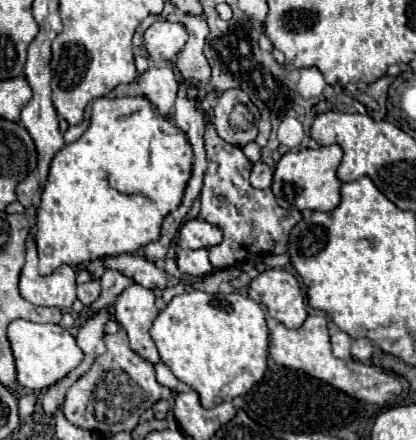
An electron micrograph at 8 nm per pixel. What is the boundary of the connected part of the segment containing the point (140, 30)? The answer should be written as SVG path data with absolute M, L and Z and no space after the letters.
M147 17L147 19L137 27L135 37L133 37L133 49L135 49L141 57L145 57L145 59L149 59L149 55L145 55L145 47L143 47L143 33L145 33L145 29L147 29L155 19L159 19L159 17Z

